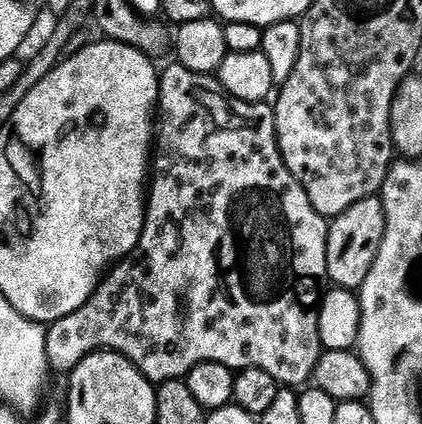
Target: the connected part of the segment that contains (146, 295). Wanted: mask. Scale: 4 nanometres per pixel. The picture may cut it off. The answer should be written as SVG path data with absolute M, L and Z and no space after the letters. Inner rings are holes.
M170 105L170 113L166 113L166 125L160 121L156 125L156 137L161 139L162 145L156 141L152 145L152 172L148 177L148 196L146 199L146 221L143 223L142 234L139 243L142 245L142 253L146 253L146 257L142 257L142 261L138 261L138 257L134 257L134 261L125 261L123 265L120 261L118 264L122 267L122 273L130 273L130 265L134 265L134 269L146 269L146 273L150 273L150 253L154 253L154 273L162 273L162 277L154 277L154 281L158 281L158 289L138 289L138 293L134 293L134 289L126 289L126 285L122 285L122 273L115 273L111 268L109 271L114 274L114 289L110 289L110 285L105 285L106 293L102 293L102 297L98 297L98 301L94 301L94 305L90 305L90 309L86 309L86 313L79 313L78 317L68 315L70 321L60 319L62 325L58 324L58 329L46 331L46 336L50 338L50 354L46 357L54 357L54 362L50 364L51 370L72 371L79 363L86 358L89 353L97 353L109 347L111 350L124 354L137 369L141 369L142 374L152 382L161 383L165 381L177 381L185 378L193 369L207 363L217 363L228 366L232 371L241 371L243 369L258 368L267 372L268 375L274 377L274 380L286 387L305 386L307 382L314 376L314 369L318 366L318 360L322 358L323 348L322 341L318 338L318 310L314 309L307 313L301 314L299 310L294 310L294 315L276 315L276 311L271 307L259 307L254 309L254 299L256 303L256 287L254 284L254 158L258 156L256 151L241 151L234 153L226 148L226 128L225 124L217 125L213 121L210 113L198 114L198 109L194 109L194 117L174 117L174 105Z

